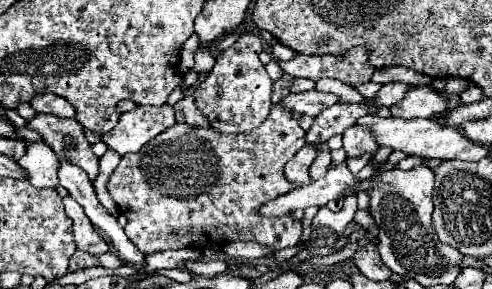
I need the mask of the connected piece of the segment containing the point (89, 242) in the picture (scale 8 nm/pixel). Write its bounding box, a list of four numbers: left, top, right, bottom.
[63,196,109,256]

